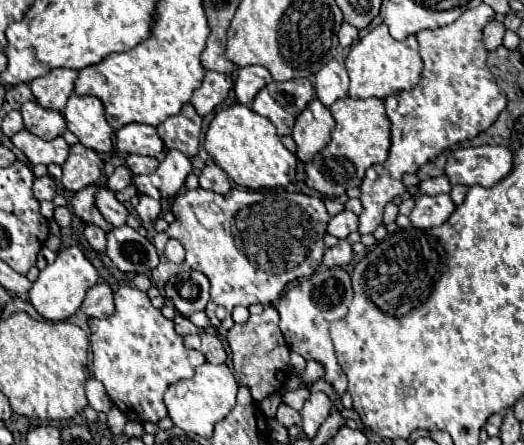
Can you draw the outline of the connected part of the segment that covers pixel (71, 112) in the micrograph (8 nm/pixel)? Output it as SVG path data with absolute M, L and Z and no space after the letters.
M71 94L63 116L67 128L83 146L99 154L105 154L113 148L113 128L107 124L103 104L97 96Z

